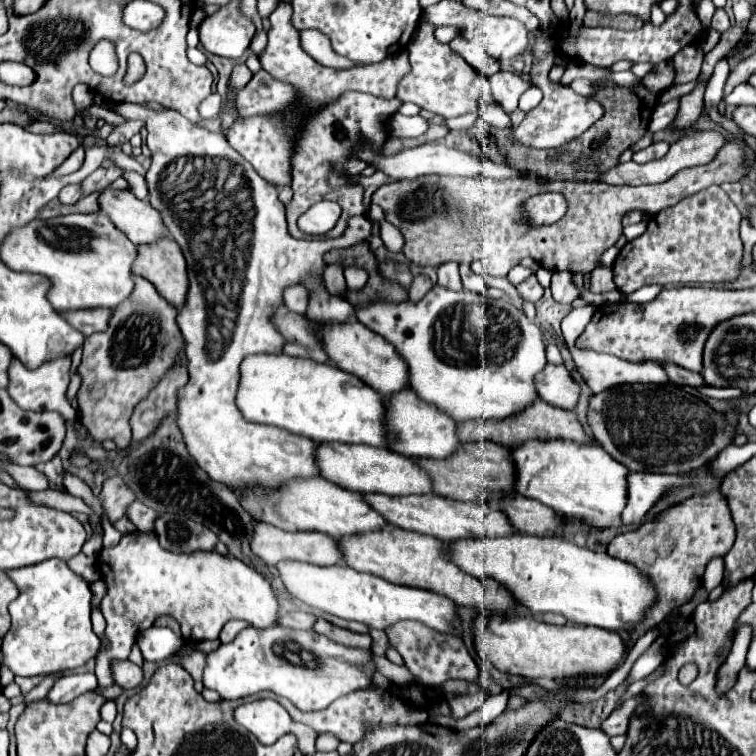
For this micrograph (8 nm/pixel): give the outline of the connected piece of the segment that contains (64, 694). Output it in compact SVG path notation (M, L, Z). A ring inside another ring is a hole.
M79 673L79 675L69 675L61 677L53 689L49 691L47 699L53 703L63 703L63 701L73 701L77 695L91 691L97 687L97 677L93 673Z

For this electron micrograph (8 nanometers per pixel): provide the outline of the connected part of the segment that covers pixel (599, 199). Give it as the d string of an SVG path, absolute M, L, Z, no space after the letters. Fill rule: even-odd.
M735 141L725 145L717 159L709 165L699 165L693 169L683 169L677 175L673 175L671 179L667 179L665 183L659 185L639 185L639 187L631 187L631 185L609 185L609 183L581 183L581 181L535 181L535 179L503 179L503 181L493 181L487 177L465 177L465 179L447 179L447 177L439 177L439 175L423 175L419 179L411 179L411 181L395 181L395 183L385 183L381 185L371 201L381 205L381 209L385 211L385 219L389 223L393 223L395 227L399 227L399 231L403 233L405 245L403 245L403 253L405 257L415 263L415 265L441 265L447 261L455 261L455 263L473 263L475 259L479 259L489 275L507 275L515 265L519 265L521 259L531 257L535 259L541 267L549 269L549 271L569 271L569 273L591 273L595 267L599 267L599 259L603 255L605 249L613 247L615 241L623 234L621 221L625 213L633 211L633 209L641 209L647 213L659 213L661 209L675 205L677 201L681 201L683 197L695 195L711 185L723 185L723 183L737 183L741 181L747 173L749 167L745 165L745 143L743 141ZM539 193L561 193L567 203L569 209L567 213L561 217L561 221L545 225L545 227L529 227L527 223L527 213L523 209L523 203Z

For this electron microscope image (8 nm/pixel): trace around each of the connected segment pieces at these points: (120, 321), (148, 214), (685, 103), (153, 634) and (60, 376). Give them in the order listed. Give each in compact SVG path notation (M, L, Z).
M133 275L133 283L135 287L131 297L113 309L109 327L85 339L83 361L79 365L79 373L83 377L77 395L79 421L87 427L89 435L101 435L101 441L109 439L119 449L125 449L131 441L129 419L135 403L139 403L151 387L155 387L157 379L173 367L183 345L183 337L175 321L177 309L167 303L147 279Z
M107 187L97 197L97 203L111 223L137 245L155 243L167 235L165 225L161 223L161 213L157 213L149 203L139 201L131 191Z
M699 83L691 93L681 97L681 107L679 107L679 113L677 113L675 121L671 123L671 127L687 129L689 125L695 123L695 119L701 115L701 107L703 107L703 91L705 91L705 83Z
M151 627L149 631L143 631L137 637L137 645L145 661L163 661L169 655L179 651L179 647L183 645L183 639L179 639L167 627Z
M63 355L59 359L47 361L47 363L39 365L39 367L35 367L35 369L27 369L19 359L13 357L13 361L9 365L7 393L23 409L31 409L31 411L57 411L67 421L69 419L77 419L77 411L69 405L69 399L67 399L69 367L71 367L71 357L69 355Z

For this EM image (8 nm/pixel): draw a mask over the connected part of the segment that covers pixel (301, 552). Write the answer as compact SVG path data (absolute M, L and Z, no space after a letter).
M257 523L253 537L251 537L251 551L267 565L277 565L281 559L305 561L305 563L313 563L313 565L339 565L341 563L337 539L333 539L325 533L289 533L289 531L277 529L269 523Z

